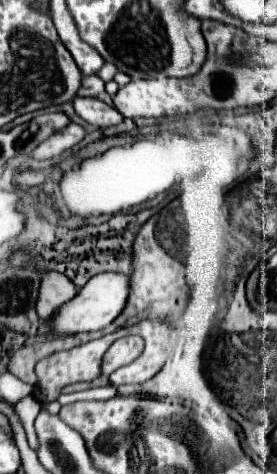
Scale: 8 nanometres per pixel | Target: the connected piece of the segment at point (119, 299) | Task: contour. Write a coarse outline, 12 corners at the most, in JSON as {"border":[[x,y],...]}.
{"border":[[124,273],[94,275],[56,315],[58,335],[108,327],[128,305]]}

